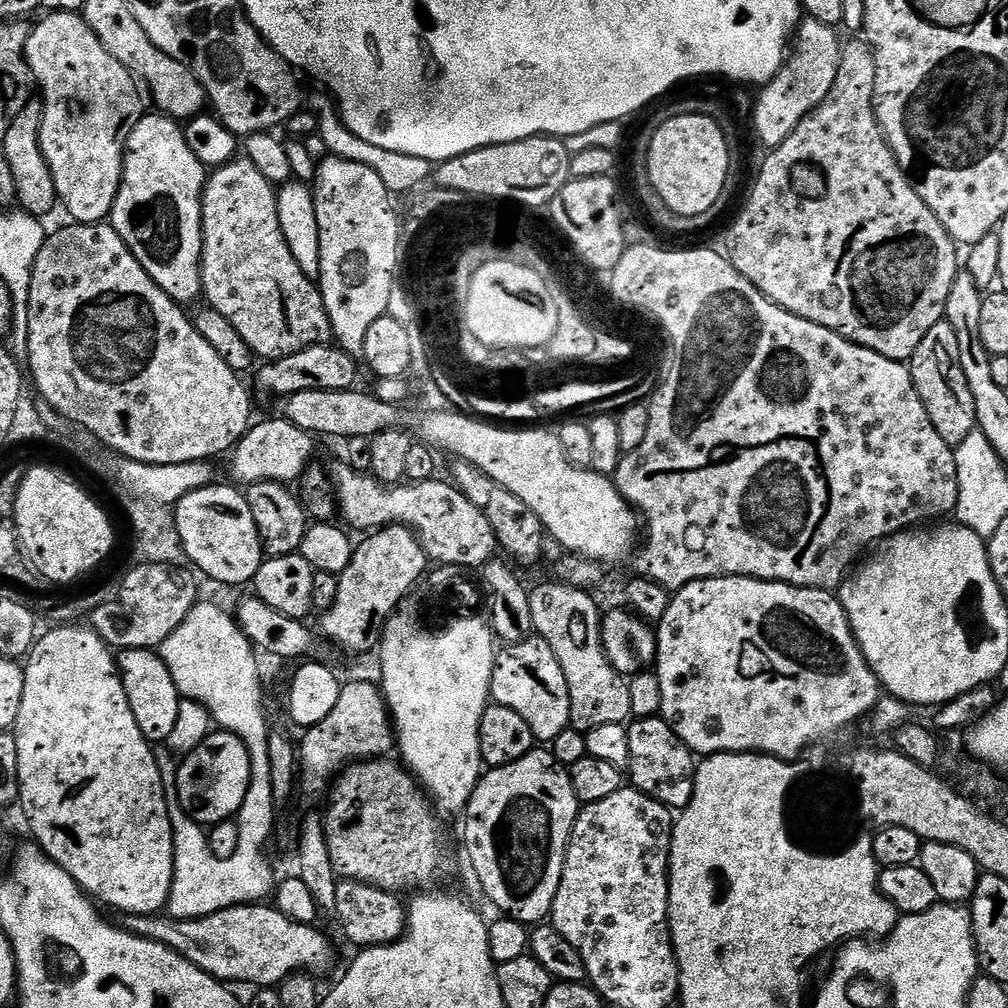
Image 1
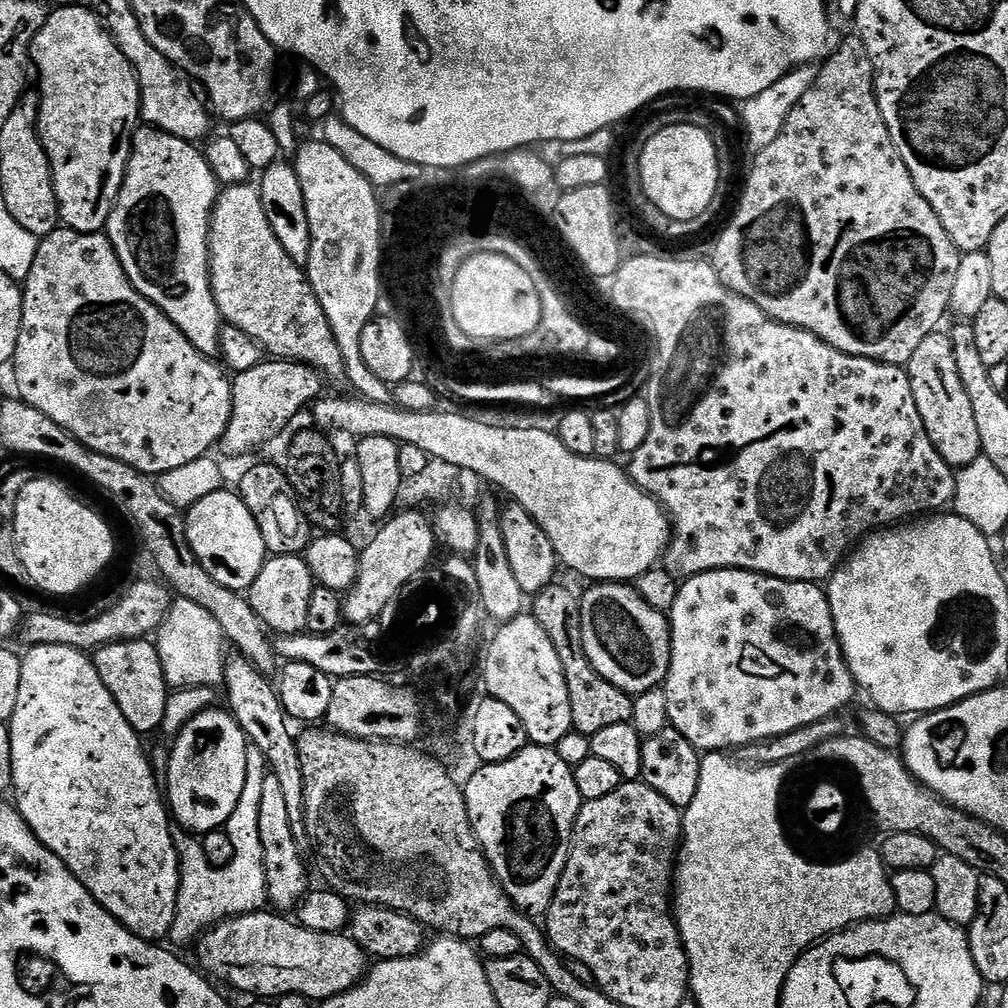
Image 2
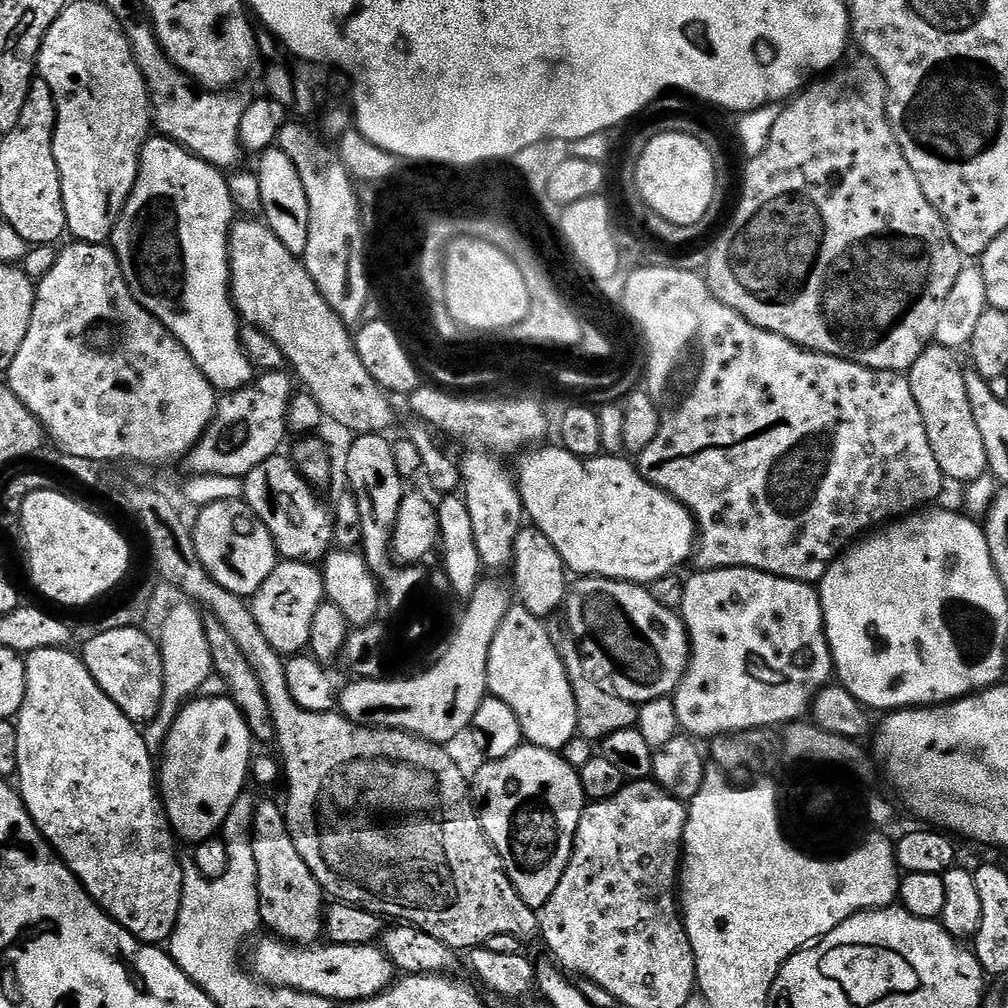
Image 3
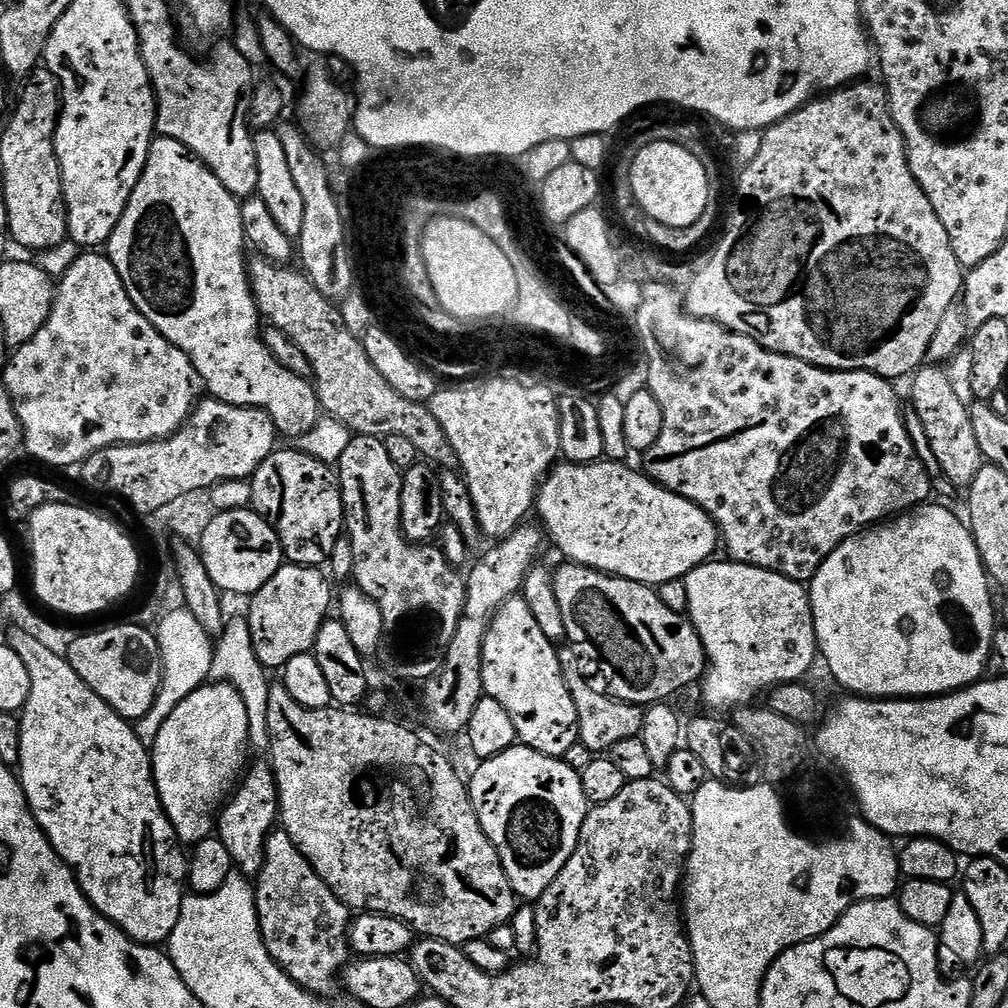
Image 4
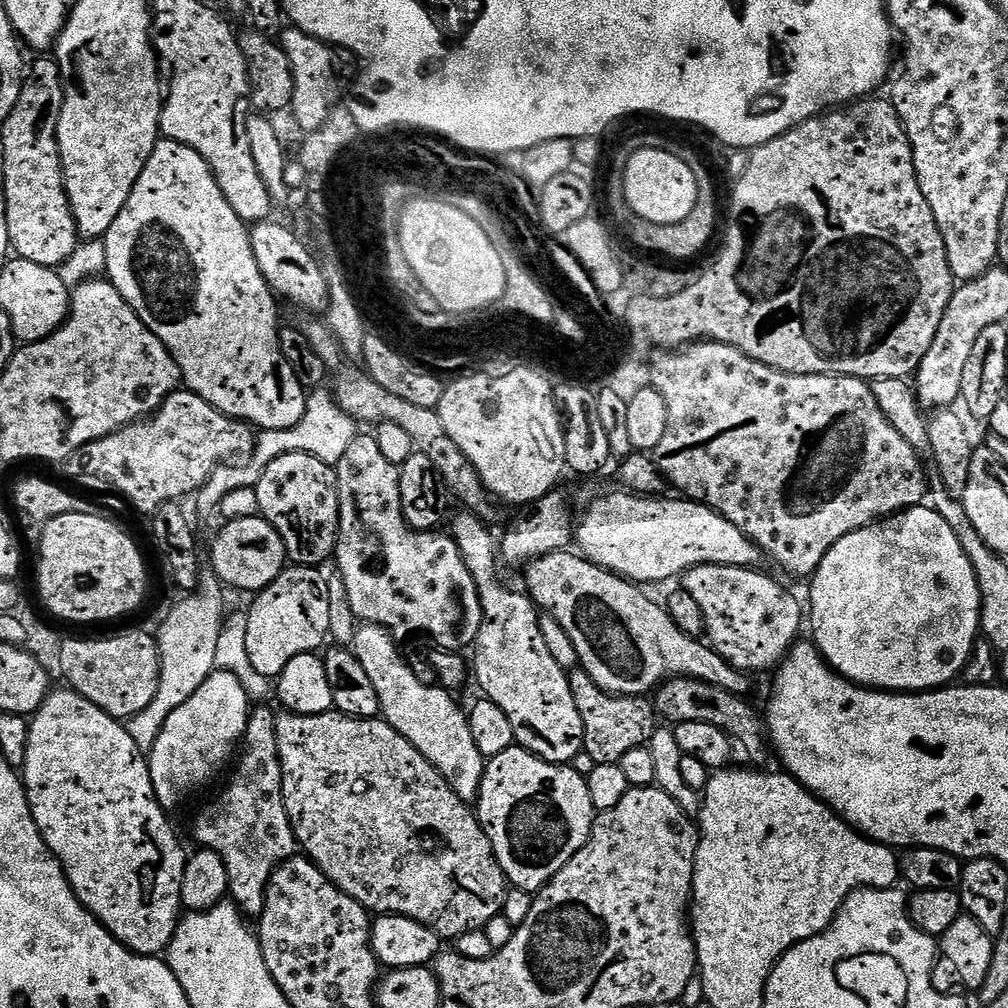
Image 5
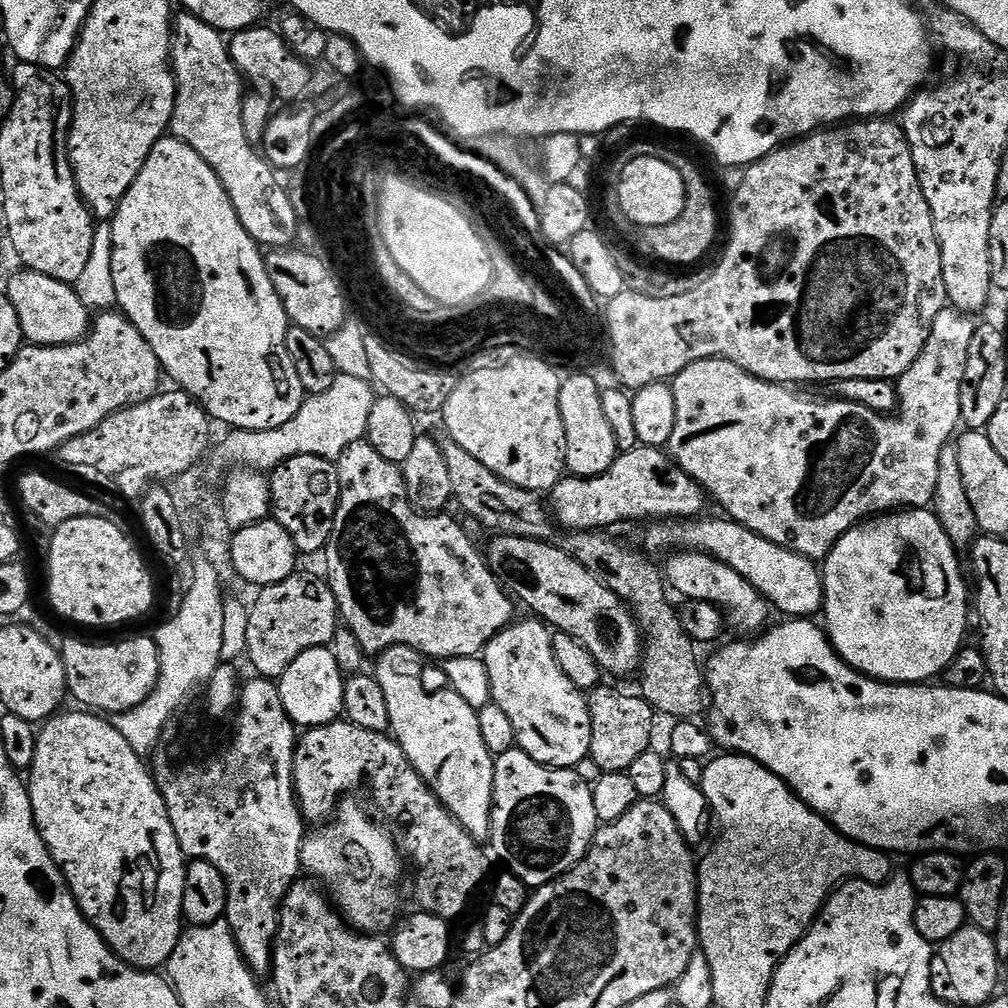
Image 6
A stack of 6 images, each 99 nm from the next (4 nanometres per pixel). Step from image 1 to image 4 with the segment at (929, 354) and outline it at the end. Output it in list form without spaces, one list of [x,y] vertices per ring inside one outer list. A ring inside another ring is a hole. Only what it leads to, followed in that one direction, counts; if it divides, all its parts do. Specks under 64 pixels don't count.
[[[924,366],[915,373],[911,381],[910,408],[918,414],[918,418],[922,418],[922,430],[926,430],[926,438],[930,438],[930,450],[934,450],[934,458],[938,458],[942,474],[952,484],[953,489],[967,490],[974,478],[978,478],[978,470],[982,470],[986,461],[978,446],[978,438],[974,438],[969,405],[964,405],[963,398],[956,393],[951,378],[944,370],[940,366]]]

